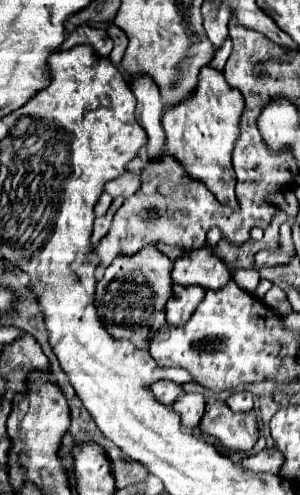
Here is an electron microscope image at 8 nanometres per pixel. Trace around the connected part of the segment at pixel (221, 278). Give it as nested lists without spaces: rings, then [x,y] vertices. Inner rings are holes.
[[[191,250],[185,252],[183,256],[179,256],[173,262],[171,268],[171,278],[177,284],[199,284],[205,290],[217,290],[221,286],[225,286],[231,276],[227,270],[227,264],[223,260],[219,260],[215,254],[207,254],[207,258],[199,256],[199,250]]]

